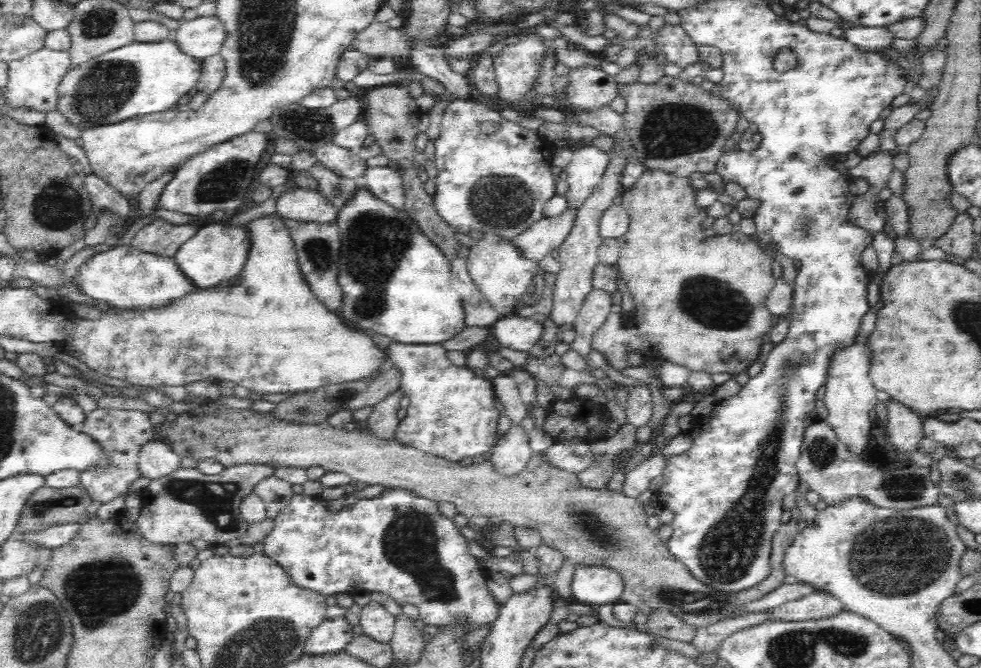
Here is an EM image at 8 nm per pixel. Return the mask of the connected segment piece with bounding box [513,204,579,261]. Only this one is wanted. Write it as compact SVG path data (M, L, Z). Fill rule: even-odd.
M566 206L566 210L552 218L542 218L532 224L520 236L514 238L514 245L532 260L542 260L551 250L559 249L574 228L579 206Z

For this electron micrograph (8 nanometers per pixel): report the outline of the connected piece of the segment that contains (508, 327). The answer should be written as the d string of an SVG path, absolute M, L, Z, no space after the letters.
M513 314L502 317L492 327L492 338L497 345L512 348L516 352L528 352L542 334L542 325L535 322L532 317L521 317Z

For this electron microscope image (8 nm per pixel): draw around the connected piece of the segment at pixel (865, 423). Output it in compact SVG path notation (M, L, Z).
M861 339L851 347L840 349L834 357L830 368L830 376L825 384L825 401L828 408L827 423L833 428L839 441L842 441L850 453L862 456L868 446L872 420L868 414L877 407L876 387L869 378L870 348Z

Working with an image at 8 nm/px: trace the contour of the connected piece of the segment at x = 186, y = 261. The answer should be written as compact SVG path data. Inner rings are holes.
M228 224L207 225L198 230L194 238L190 238L186 244L173 256L176 264L181 268L186 278L190 279L198 288L210 289L220 282L226 282L230 278L236 278L244 270L249 257L252 239L248 226L232 226Z

